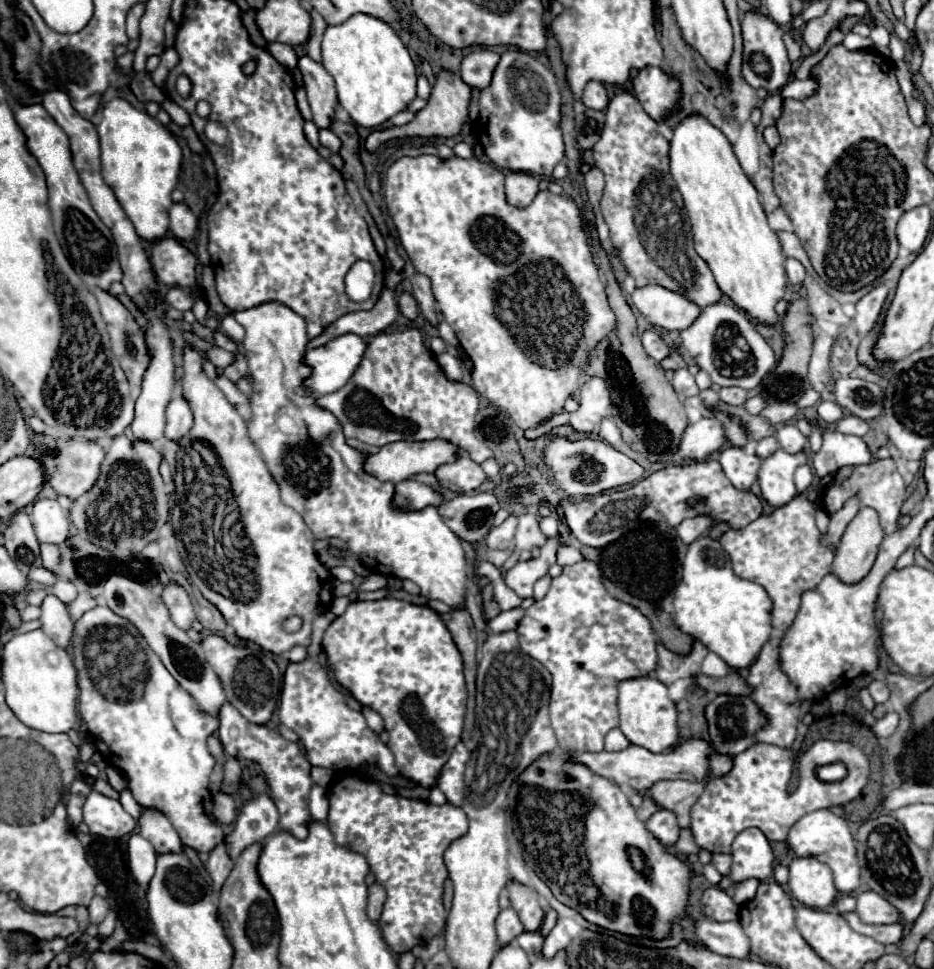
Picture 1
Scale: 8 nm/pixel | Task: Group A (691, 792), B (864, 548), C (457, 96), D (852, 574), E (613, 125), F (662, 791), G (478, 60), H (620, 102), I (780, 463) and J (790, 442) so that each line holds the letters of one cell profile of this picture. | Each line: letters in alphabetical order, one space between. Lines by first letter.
A F
B D
C
E H
G
I
J

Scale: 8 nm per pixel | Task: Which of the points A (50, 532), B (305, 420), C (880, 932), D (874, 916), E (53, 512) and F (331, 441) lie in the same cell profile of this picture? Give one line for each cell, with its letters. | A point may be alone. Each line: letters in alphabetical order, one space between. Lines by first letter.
A E
B F
C
D

